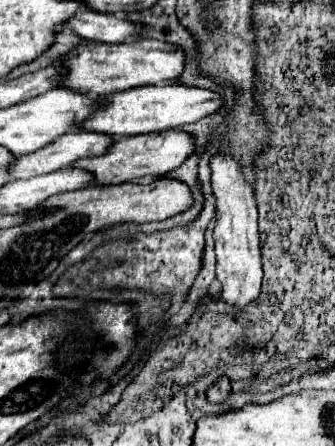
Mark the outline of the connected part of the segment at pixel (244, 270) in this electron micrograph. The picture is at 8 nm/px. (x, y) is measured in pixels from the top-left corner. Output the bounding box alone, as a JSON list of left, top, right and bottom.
[212,156,262,308]

